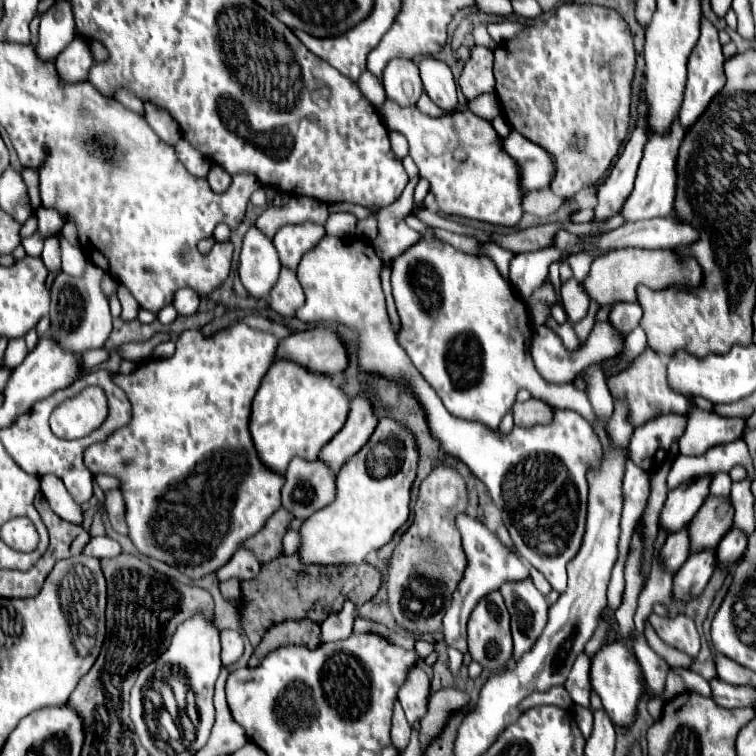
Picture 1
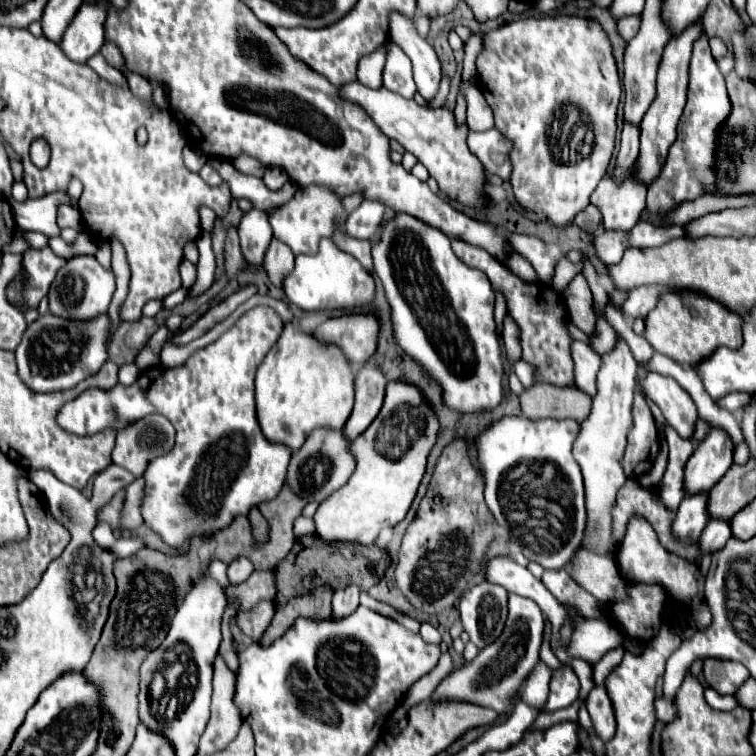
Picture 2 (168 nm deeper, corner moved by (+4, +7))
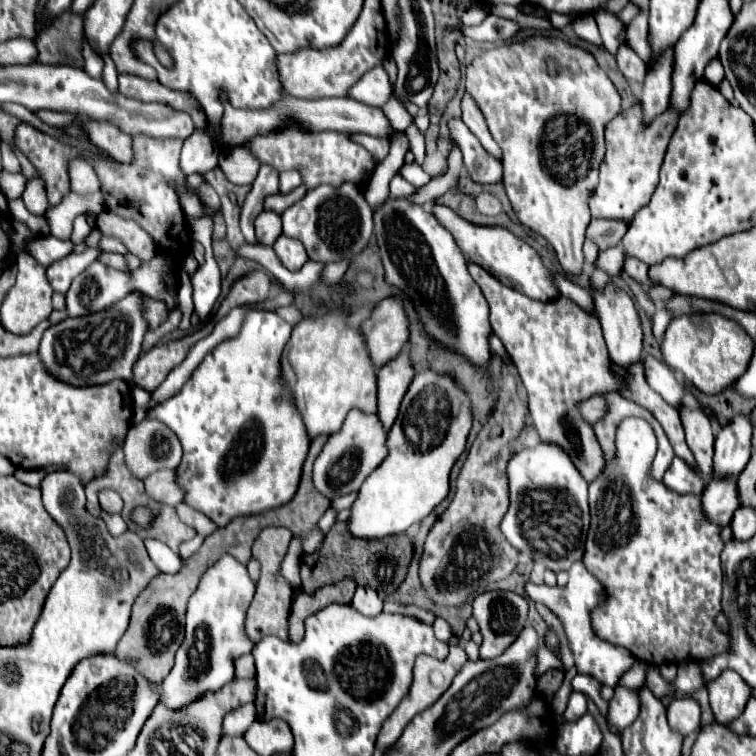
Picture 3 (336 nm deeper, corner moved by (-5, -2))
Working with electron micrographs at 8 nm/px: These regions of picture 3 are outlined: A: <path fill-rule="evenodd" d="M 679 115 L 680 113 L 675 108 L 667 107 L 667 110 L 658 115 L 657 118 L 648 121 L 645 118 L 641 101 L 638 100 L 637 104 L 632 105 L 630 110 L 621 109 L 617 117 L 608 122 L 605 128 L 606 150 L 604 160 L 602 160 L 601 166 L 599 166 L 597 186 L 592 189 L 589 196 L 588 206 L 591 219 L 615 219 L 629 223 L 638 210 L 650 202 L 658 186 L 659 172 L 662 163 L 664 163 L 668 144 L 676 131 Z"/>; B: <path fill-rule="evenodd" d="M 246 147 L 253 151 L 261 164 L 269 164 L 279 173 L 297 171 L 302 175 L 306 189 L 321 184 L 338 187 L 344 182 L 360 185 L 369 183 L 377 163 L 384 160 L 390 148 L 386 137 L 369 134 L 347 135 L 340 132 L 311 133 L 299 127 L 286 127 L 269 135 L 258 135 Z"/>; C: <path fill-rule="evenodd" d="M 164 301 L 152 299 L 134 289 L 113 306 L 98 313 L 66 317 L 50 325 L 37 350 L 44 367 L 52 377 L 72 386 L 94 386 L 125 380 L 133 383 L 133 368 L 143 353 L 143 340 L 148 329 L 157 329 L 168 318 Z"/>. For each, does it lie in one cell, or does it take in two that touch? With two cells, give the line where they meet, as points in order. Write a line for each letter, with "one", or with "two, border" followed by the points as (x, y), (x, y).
A: one
B: two, border (349, 135), (352, 140), (361, 145), (377, 162)
C: two, border (146, 296), (142, 302), (142, 312), (149, 328)

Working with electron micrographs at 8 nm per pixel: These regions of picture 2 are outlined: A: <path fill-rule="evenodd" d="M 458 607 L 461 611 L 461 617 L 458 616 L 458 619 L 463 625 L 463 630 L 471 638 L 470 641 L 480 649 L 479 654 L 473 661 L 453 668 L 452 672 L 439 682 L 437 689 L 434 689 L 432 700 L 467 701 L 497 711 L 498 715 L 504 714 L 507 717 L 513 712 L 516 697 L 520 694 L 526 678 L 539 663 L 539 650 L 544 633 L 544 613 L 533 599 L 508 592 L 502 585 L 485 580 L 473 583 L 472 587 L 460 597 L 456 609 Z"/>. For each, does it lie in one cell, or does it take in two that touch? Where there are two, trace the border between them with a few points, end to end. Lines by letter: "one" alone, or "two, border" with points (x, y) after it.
A: two, border (508, 592), (507, 615), (502, 630), (492, 642), (480, 649)

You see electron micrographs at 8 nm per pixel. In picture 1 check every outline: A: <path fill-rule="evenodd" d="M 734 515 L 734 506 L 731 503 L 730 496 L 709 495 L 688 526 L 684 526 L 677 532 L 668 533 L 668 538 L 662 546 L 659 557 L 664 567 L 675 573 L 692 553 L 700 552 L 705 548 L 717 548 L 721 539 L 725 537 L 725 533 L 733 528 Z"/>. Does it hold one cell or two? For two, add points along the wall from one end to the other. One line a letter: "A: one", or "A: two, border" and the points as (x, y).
A: two, border (688, 526), (689, 540), (691, 553)

